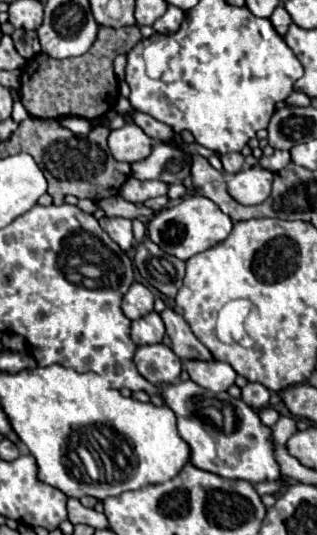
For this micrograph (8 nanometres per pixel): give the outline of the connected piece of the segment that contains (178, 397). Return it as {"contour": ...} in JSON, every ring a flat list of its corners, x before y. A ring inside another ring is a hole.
{"contour":[[194,381,170,383,164,387,162,397,176,415,178,433,190,447,190,463,194,467,226,479,246,479,250,483,280,477,280,465,274,455,276,443,272,439,272,429,264,425,260,415,252,407,244,405,242,399,232,399,228,393,212,393],[222,411,228,411,228,433,222,425]]}

